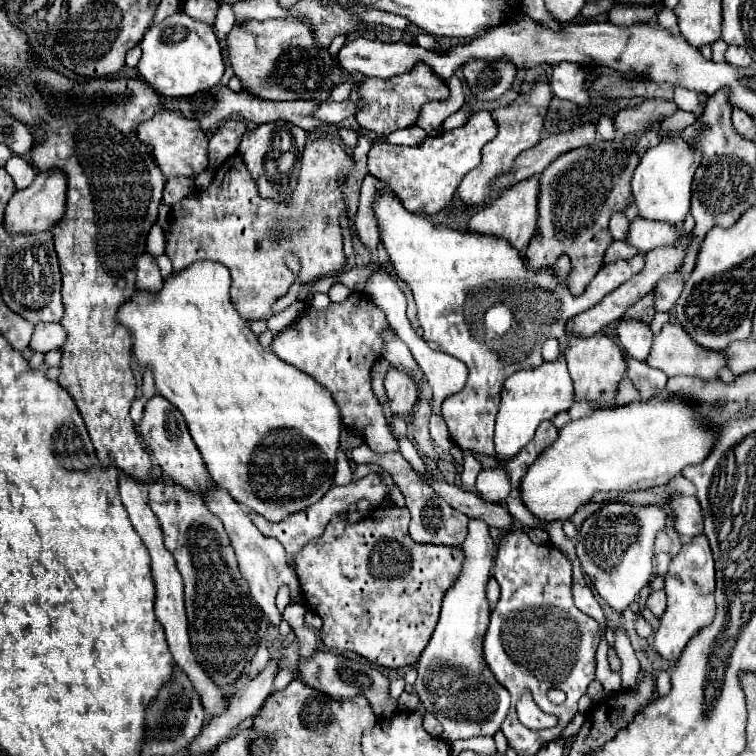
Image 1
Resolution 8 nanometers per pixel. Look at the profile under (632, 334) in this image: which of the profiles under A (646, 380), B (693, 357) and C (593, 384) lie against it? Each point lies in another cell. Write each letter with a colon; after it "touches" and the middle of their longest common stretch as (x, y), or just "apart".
A: touches (635, 358)
B: touches (650, 347)
C: touches (620, 347)

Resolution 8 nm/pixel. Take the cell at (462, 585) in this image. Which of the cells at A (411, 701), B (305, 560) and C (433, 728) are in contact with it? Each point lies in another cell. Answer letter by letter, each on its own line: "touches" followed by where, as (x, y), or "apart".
A: touches (417, 696)
B: touches (440, 606)
C: touches (438, 721)

